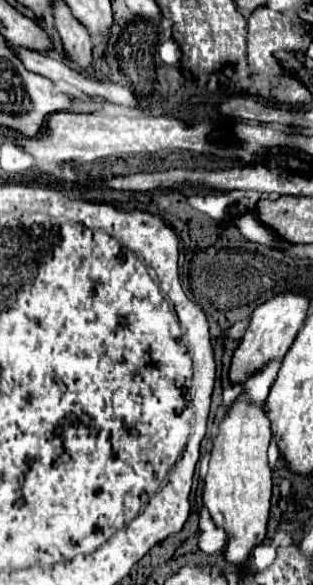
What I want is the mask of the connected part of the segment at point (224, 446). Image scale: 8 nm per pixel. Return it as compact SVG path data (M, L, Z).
M235 404L227 418L219 424L213 440L209 472L205 476L203 504L209 510L217 528L225 530L225 562L233 566L247 566L247 560L257 544L267 536L269 508L271 508L271 470L267 464L267 448L271 442L269 418L261 406Z

